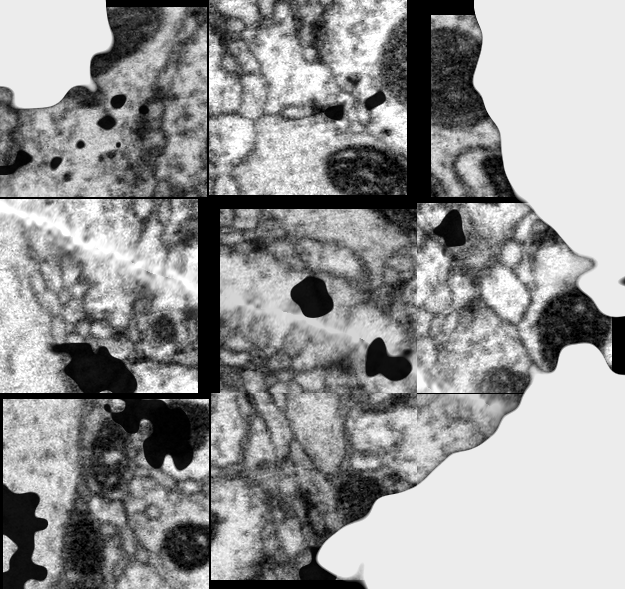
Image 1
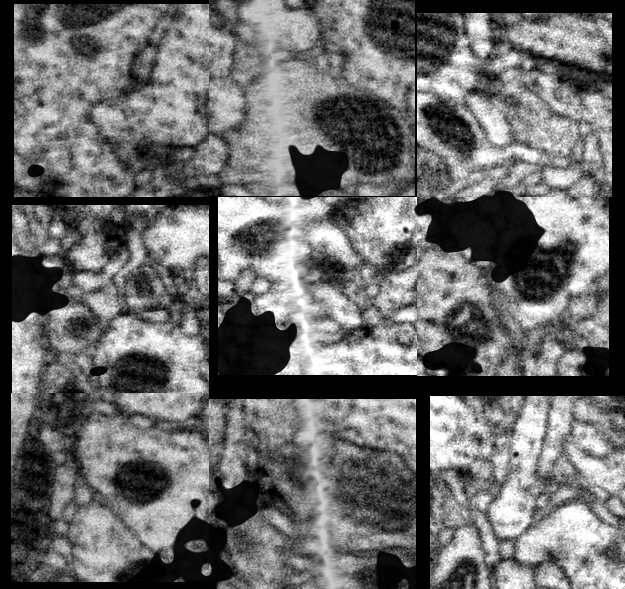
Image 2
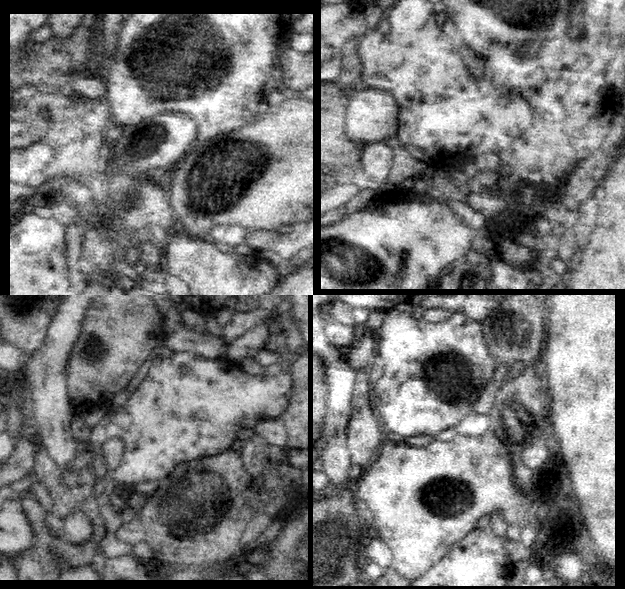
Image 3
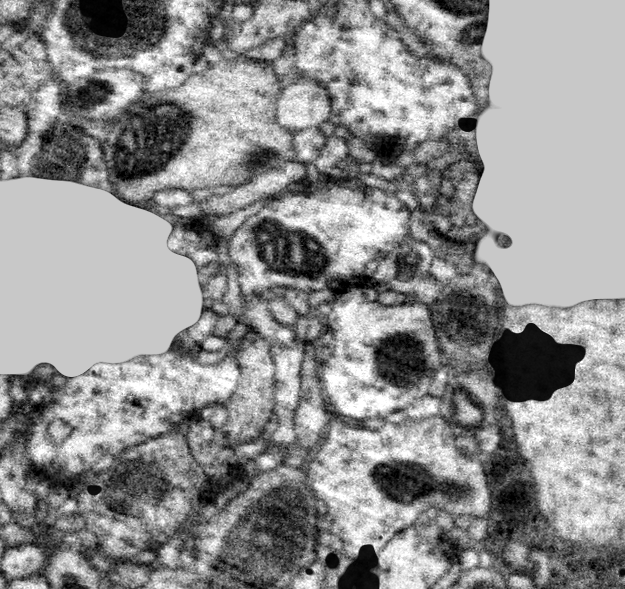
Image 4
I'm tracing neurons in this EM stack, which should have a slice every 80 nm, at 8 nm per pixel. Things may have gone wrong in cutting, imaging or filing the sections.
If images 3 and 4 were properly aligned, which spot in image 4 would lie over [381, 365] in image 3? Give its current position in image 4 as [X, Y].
[331, 346]

